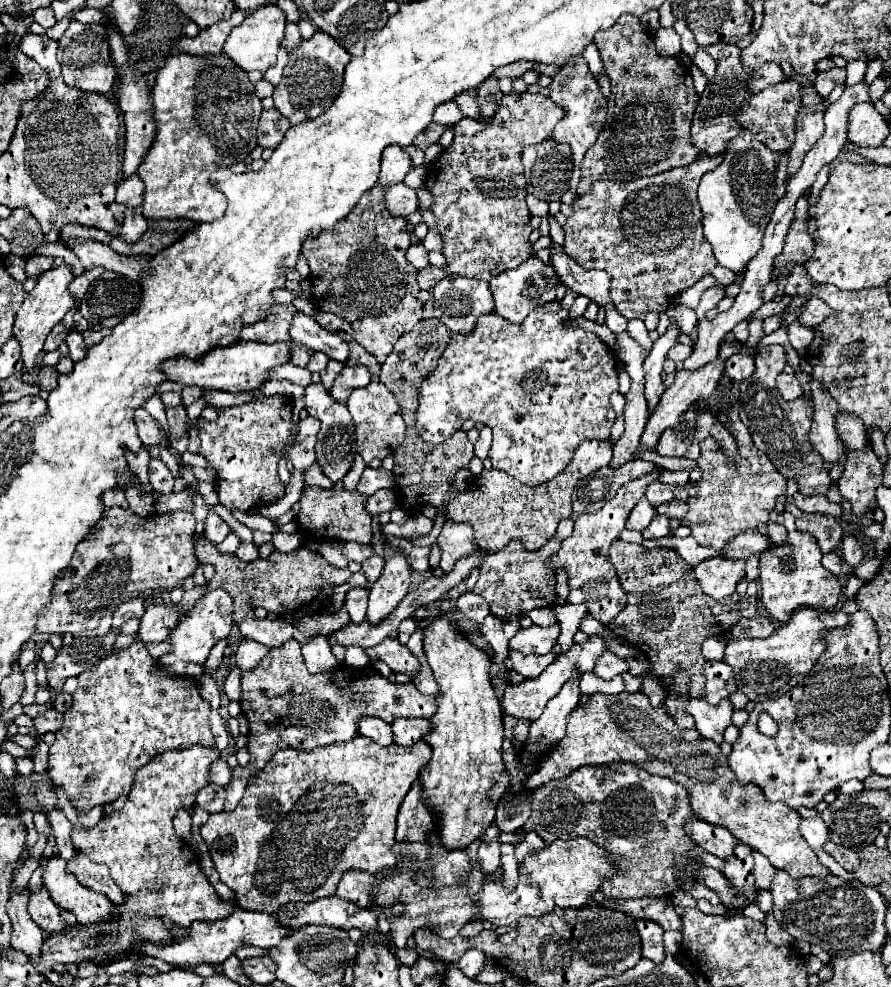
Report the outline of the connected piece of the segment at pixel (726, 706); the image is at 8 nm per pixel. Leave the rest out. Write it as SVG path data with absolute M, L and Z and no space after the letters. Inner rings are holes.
M692 699L688 703L688 713L696 719L696 729L704 739L720 745L724 741L724 731L732 723L734 707L728 699L724 703L712 707L704 699Z

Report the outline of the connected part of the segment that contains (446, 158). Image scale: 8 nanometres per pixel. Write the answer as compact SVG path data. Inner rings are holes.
M524 93L522 101L506 95L502 99L500 113L496 113L492 123L476 123L476 119L460 119L454 125L454 141L440 153L428 171L424 187L432 193L432 213L438 221L438 231L442 237L442 255L446 257L444 269L440 273L432 273L432 267L424 267L418 271L418 287L420 291L430 291L438 281L450 275L474 277L490 281L492 277L504 273L506 269L516 269L524 259L532 257L530 243L530 211L526 207L526 179L522 175L522 149L526 145L538 145L540 141L550 139L554 125L562 119L562 109L554 105L546 95Z

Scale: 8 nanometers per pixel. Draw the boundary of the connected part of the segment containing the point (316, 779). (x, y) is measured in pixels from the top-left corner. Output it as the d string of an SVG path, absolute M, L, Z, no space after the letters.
M358 735L346 743L316 747L312 751L282 749L248 783L242 801L232 813L210 815L200 827L208 853L244 911L276 913L288 903L312 903L336 895L336 885L348 869L380 873L396 865L392 855L396 815L404 795L418 779L420 769L430 761L432 749L420 741L406 749L400 745L380 747L368 737Z

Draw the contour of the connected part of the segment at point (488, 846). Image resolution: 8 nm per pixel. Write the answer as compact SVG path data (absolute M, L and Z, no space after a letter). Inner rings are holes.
M480 843L478 847L478 863L484 873L494 873L500 867L500 843Z

